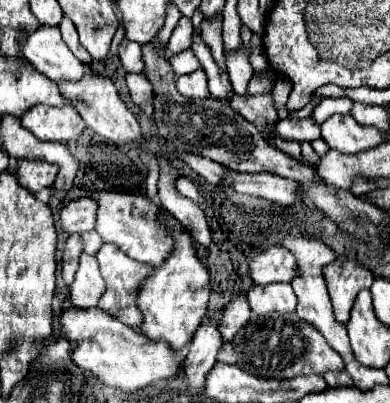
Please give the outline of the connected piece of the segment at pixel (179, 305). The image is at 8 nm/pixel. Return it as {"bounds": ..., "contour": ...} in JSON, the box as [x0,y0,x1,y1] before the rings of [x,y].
{"bounds":[137,220,211,352],"contour":[[[171,220],[167,222],[167,226],[171,228],[177,246],[173,254],[161,266],[155,268],[153,276],[149,276],[139,290],[137,304],[143,314],[143,324],[139,326],[139,332],[151,340],[165,340],[175,352],[181,352],[193,340],[195,330],[199,328],[203,316],[207,314],[211,278],[209,278],[209,270],[201,266],[193,242],[189,234],[181,230],[179,222]]]}

